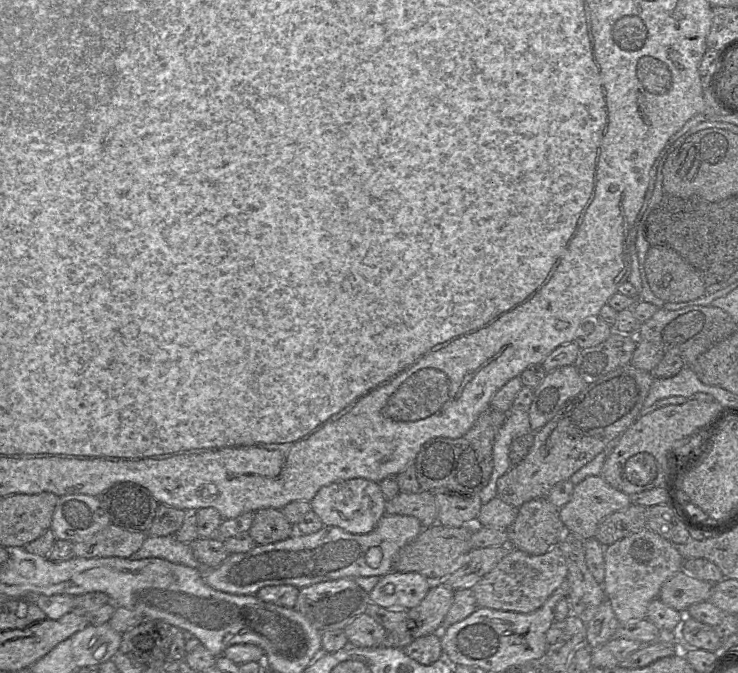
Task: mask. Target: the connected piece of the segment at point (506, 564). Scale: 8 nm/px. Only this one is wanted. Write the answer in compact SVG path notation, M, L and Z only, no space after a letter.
M555 546L542 555L529 555L511 549L472 588L478 607L529 614L538 610L566 580L567 564L562 550Z

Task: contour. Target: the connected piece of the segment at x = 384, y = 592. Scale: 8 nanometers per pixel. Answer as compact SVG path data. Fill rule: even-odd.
M391 571L380 578L369 597L380 607L408 611L420 604L430 588L431 582L419 573Z

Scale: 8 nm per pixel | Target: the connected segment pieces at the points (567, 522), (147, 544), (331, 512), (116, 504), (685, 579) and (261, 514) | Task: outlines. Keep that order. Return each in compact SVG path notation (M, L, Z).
M600 475L588 476L574 486L570 501L559 509L559 516L567 532L587 540L595 537L597 528L604 518L630 505L629 495L612 487Z
M148 535L142 547L130 559L162 558L172 563L203 569L195 558L191 544L178 541L175 536Z
M365 478L335 481L323 486L310 501L311 510L325 526L336 526L352 534L371 532L385 515L386 498L377 482Z
M132 482L118 483L100 498L103 508L110 517L110 524L132 532L148 533L160 504L145 487Z
M682 569L662 585L658 598L670 608L684 613L691 605L708 601L713 585Z
M266 508L254 513L252 526L247 533L258 545L266 545L285 540L297 531L282 510Z

